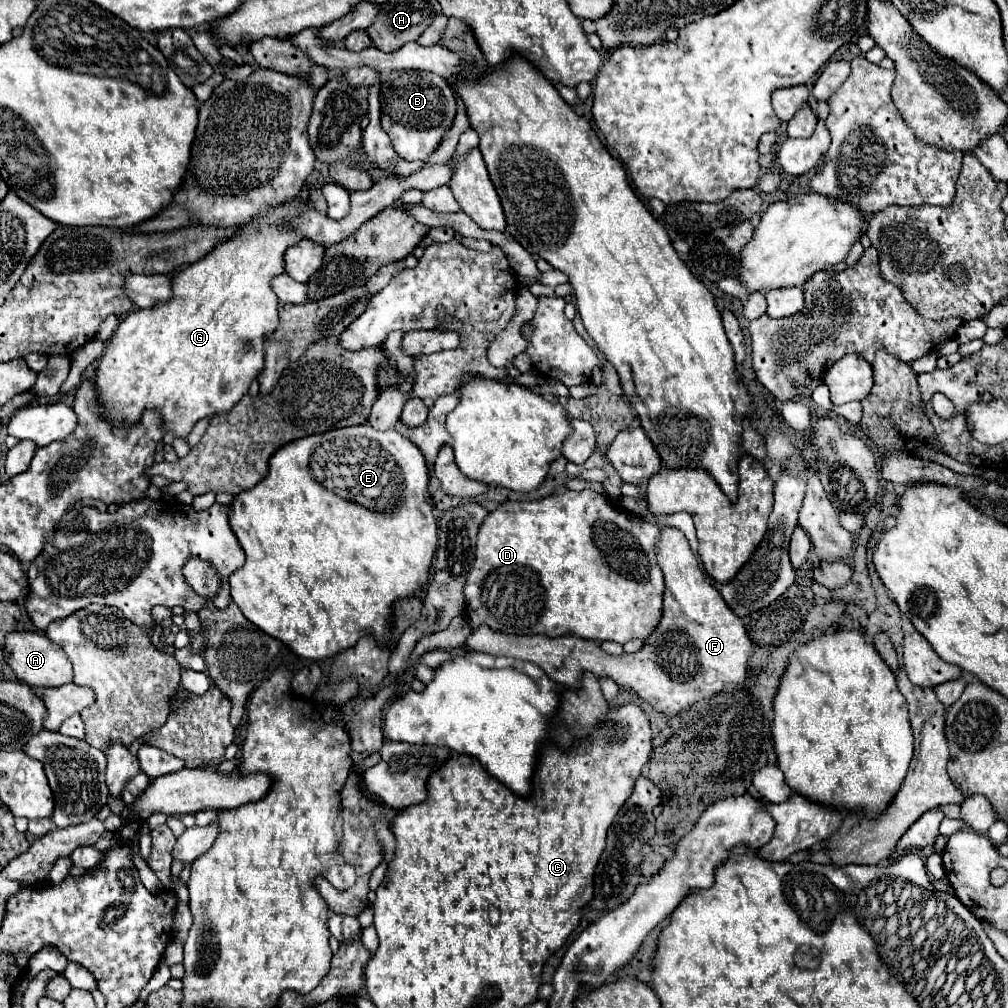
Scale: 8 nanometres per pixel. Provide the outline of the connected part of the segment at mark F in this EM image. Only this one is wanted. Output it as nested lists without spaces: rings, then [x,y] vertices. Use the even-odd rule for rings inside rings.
[[[665,527],[661,531],[659,545],[657,545],[657,559],[659,559],[659,567],[663,569],[663,575],[665,575],[663,617],[661,617],[657,629],[651,633],[651,637],[647,637],[643,641],[645,645],[637,653],[631,653],[631,655],[623,653],[623,655],[613,657],[613,655],[607,655],[595,641],[587,641],[587,639],[579,639],[579,637],[571,637],[571,635],[557,637],[557,639],[551,639],[547,635],[531,635],[531,637],[503,635],[503,633],[493,633],[493,629],[489,629],[487,625],[483,625],[481,629],[477,629],[475,633],[471,633],[467,637],[467,647],[471,651],[481,651],[481,653],[489,653],[489,655],[507,655],[513,659],[531,661],[531,663],[539,665],[547,673],[549,679],[553,679],[555,683],[561,683],[569,689],[581,689],[581,677],[585,673],[593,673],[599,679],[601,677],[613,679],[619,687],[623,687],[625,691],[647,701],[655,711],[659,711],[663,715],[675,717],[683,711],[689,711],[695,703],[709,699],[709,697],[717,695],[719,691],[723,691],[725,685],[743,683],[747,679],[749,657],[753,655],[753,643],[747,635],[743,619],[729,609],[729,605],[723,601],[723,597],[719,597],[719,591],[715,589],[715,585],[711,585],[707,581],[707,575],[701,571],[697,557],[691,553],[689,543],[679,529]]]

